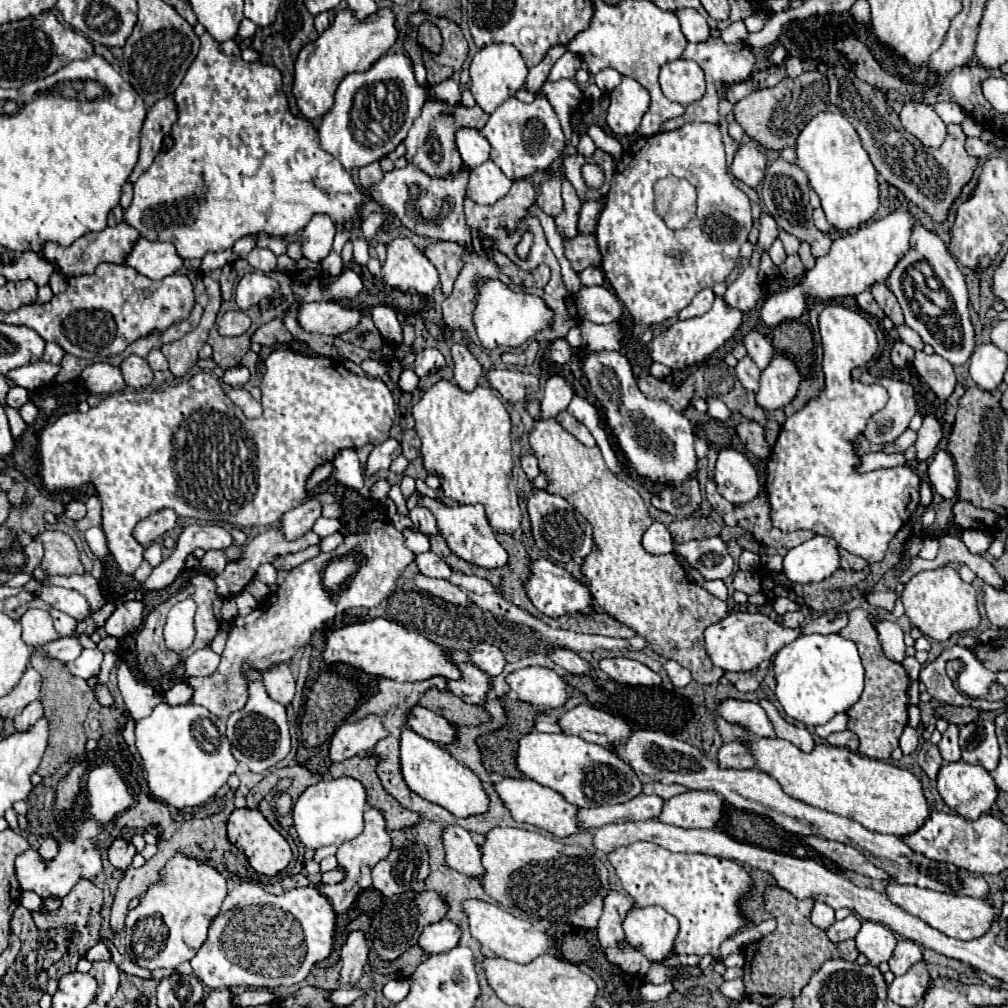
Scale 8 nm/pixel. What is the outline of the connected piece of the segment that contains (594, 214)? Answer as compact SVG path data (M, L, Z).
M603 200L583 202L583 208L579 212L579 232L593 232L595 230L601 208L603 208Z

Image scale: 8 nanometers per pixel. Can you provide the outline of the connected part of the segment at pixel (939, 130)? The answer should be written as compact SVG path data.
M907 102L901 108L901 124L903 128L919 138L923 146L937 148L945 140L945 124L937 116L935 108L925 102Z

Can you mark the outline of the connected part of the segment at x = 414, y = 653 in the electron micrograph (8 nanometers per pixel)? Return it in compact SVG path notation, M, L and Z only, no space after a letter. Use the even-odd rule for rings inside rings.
M373 618L361 624L349 624L339 630L327 634L325 660L329 664L345 662L355 668L361 668L365 674L375 674L383 678L391 678L397 682L421 682L433 676L443 676L447 680L461 678L453 658L443 646L431 642L419 632L407 630L397 622L389 622L387 618Z

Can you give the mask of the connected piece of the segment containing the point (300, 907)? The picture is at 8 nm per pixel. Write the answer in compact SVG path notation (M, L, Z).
M253 882L237 884L225 898L219 916L213 920L209 928L209 938L191 960L193 972L197 978L203 980L209 988L239 988L239 990L253 990L253 988L279 988L299 984L307 978L311 968L325 960L335 942L335 910L317 890L317 886L303 886L291 888L279 896L265 892L261 886Z

